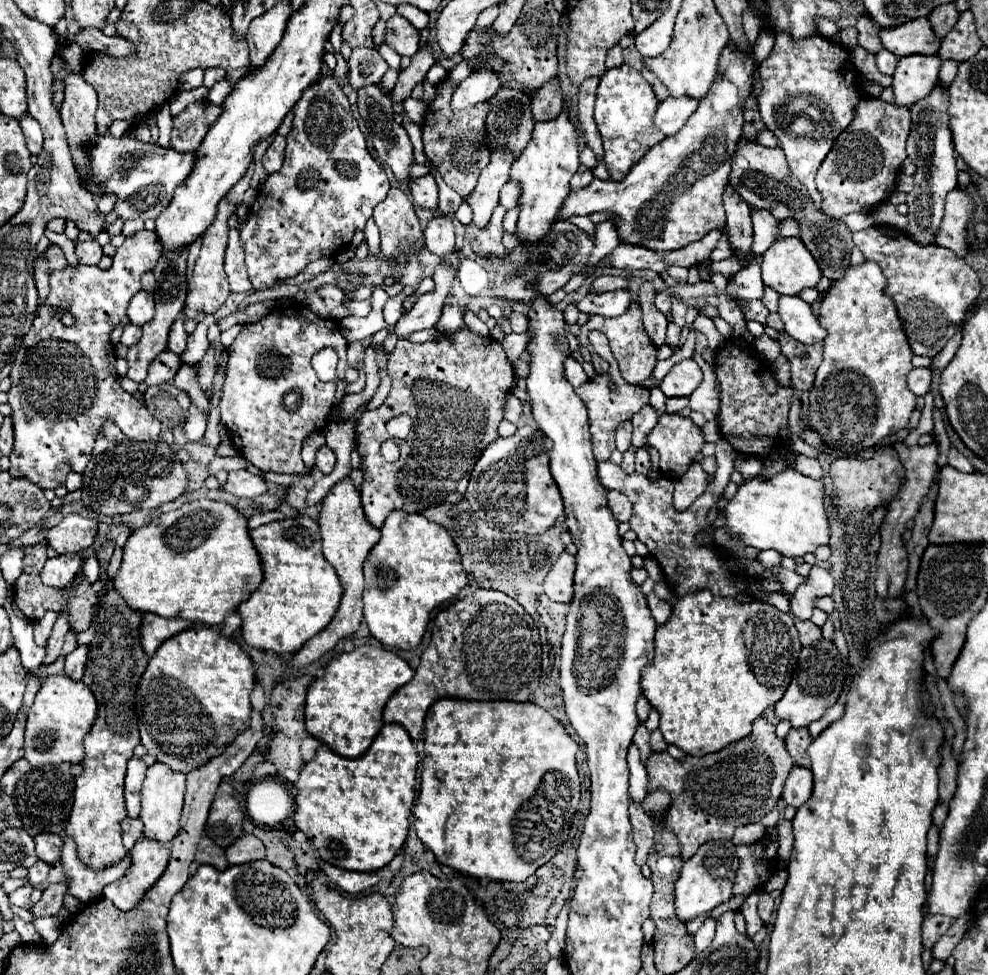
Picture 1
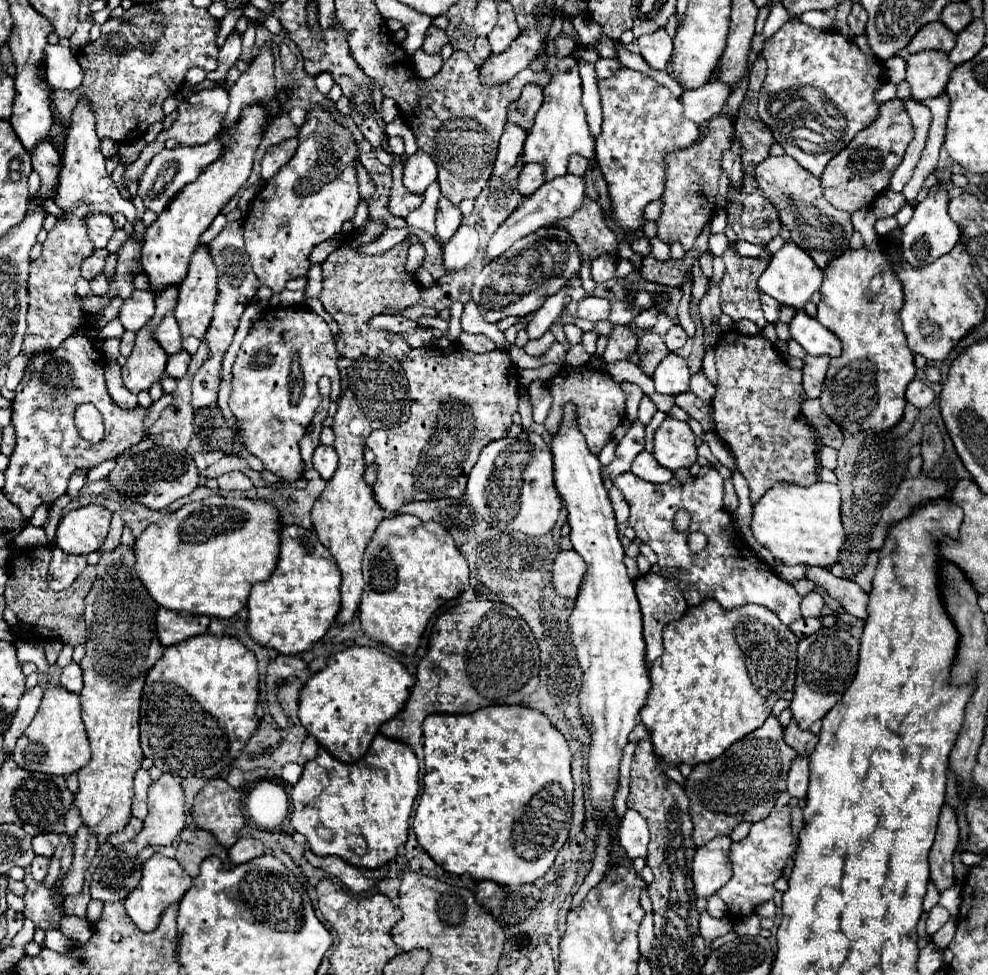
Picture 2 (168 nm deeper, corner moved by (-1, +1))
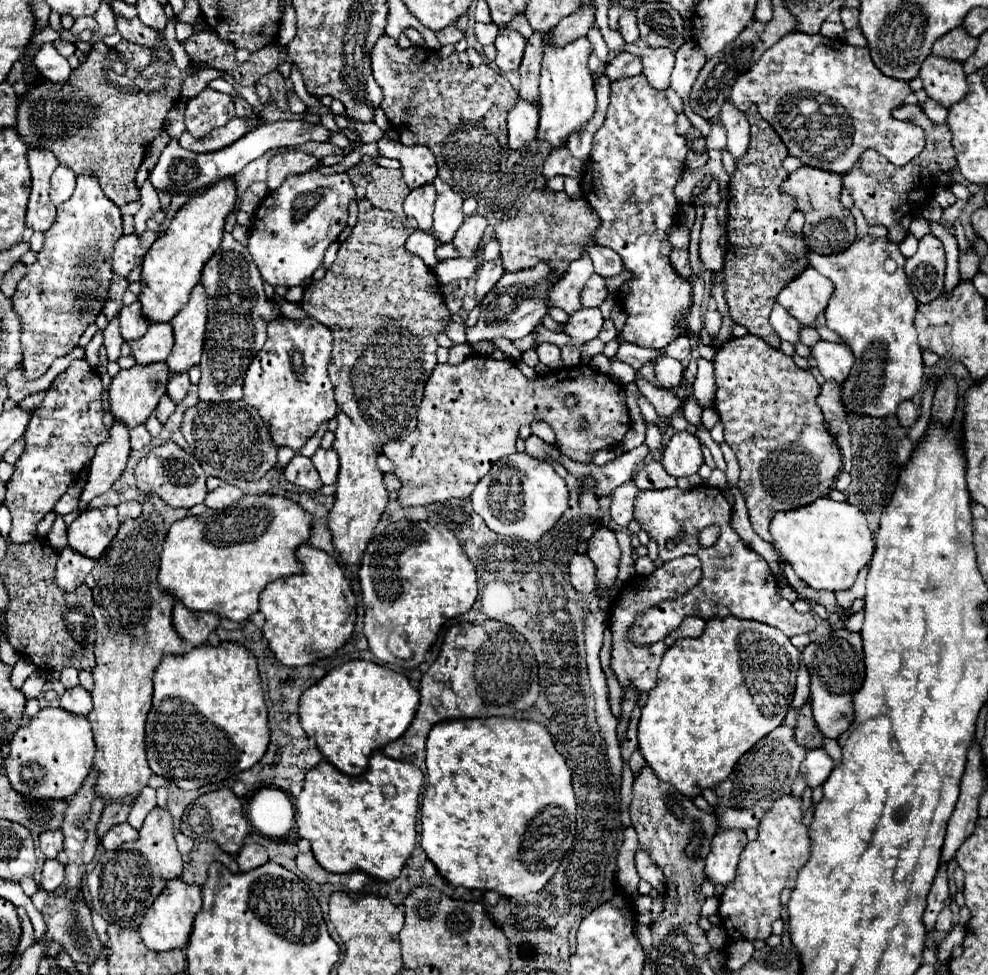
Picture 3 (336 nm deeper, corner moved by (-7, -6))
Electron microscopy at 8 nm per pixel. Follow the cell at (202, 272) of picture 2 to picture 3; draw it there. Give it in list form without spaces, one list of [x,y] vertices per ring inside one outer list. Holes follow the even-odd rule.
[[[197,284],[191,292],[191,300],[187,306],[171,320],[173,326],[173,352],[165,360],[171,374],[189,372],[199,364],[203,340],[205,340],[205,322],[207,322],[207,294],[201,284]]]

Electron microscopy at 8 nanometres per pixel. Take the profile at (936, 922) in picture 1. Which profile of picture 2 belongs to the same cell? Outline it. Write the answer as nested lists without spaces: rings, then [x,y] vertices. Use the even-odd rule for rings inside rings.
[[[935,905],[927,917],[927,935],[933,935],[935,931],[939,931],[947,919],[949,919],[949,911],[941,905]]]

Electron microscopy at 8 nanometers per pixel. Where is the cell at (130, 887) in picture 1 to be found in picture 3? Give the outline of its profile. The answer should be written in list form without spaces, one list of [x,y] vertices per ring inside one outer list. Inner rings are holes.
[[[171,880],[167,882],[167,888],[157,896],[153,906],[143,916],[143,922],[139,926],[139,934],[145,942],[145,946],[153,952],[165,952],[173,948],[185,948],[187,940],[193,930],[193,920],[201,908],[201,886],[189,886],[183,880]]]

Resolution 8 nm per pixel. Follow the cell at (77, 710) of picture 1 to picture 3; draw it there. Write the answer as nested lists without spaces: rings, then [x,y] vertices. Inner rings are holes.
[[[43,708],[27,724],[21,724],[9,742],[5,774],[17,792],[37,800],[69,800],[87,778],[95,756],[93,732],[85,716]]]

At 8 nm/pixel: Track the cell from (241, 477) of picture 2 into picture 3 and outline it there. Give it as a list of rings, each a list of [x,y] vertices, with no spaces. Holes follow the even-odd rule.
[[[221,484],[217,490],[209,492],[205,498],[205,506],[211,510],[221,510],[227,508],[229,504],[233,504],[235,500],[239,500],[243,496],[243,492],[233,486],[233,484]]]

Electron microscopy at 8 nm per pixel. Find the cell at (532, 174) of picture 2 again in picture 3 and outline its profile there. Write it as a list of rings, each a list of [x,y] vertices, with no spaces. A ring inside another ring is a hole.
[[[557,148],[549,154],[545,166],[543,166],[543,176],[545,178],[553,178],[557,174],[565,174],[565,176],[573,176],[573,178],[581,178],[585,168],[583,160],[577,160],[571,156],[569,148]]]

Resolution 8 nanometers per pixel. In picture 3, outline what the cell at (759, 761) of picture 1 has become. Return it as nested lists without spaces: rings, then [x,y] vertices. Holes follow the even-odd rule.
[[[779,726],[765,738],[761,738],[747,754],[741,756],[735,772],[715,788],[719,800],[719,806],[715,808],[719,826],[739,830],[759,828],[759,822],[763,814],[773,806],[773,800],[791,792],[791,784],[799,772],[799,764],[803,762],[805,754],[807,750],[793,740],[793,728]]]

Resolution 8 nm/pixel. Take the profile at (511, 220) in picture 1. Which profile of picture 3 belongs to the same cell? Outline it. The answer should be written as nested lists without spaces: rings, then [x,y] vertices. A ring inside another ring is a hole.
[[[501,258],[497,262],[485,262],[479,270],[477,282],[475,282],[475,300],[477,304],[481,304],[481,300],[485,298],[485,294],[489,294],[489,290],[493,290],[493,284],[497,284],[497,280],[503,276],[503,264]]]

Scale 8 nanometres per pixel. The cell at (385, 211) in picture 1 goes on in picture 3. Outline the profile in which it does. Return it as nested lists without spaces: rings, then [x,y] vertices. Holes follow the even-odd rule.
[[[425,184],[425,188],[415,188],[405,198],[405,214],[415,218],[419,228],[429,232],[433,222],[433,206],[435,206],[435,188],[433,184]]]

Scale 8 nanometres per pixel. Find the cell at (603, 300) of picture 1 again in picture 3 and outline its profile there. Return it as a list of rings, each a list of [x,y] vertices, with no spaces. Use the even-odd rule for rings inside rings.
[[[581,308],[575,314],[569,316],[569,320],[563,326],[563,332],[569,336],[569,346],[563,346],[561,358],[565,366],[577,366],[579,360],[579,350],[583,344],[593,340],[603,326],[603,316],[599,308]],[[567,348],[571,352],[567,352]]]

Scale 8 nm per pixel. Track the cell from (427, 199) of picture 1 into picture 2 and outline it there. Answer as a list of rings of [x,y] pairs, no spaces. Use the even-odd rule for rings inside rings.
[[[419,151],[415,155],[411,155],[405,163],[405,171],[403,171],[403,185],[417,195],[423,195],[425,189],[437,179],[437,167],[433,163],[433,159]]]

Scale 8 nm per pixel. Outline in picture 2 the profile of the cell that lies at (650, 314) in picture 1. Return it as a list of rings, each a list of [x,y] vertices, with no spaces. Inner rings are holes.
[[[649,329],[649,331],[645,331],[645,333],[641,335],[637,353],[639,353],[641,363],[643,363],[643,373],[649,375],[649,377],[653,377],[653,371],[655,371],[655,367],[659,365],[659,361],[661,361],[667,353],[671,353],[671,351],[667,349],[663,337],[657,335],[655,329]]]

